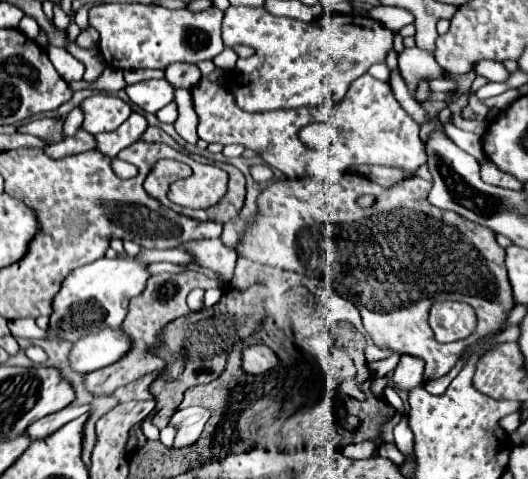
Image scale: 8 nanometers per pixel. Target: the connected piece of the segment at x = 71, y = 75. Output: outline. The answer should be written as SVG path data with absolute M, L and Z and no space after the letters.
M46 47L50 61L54 63L56 71L60 73L62 79L66 81L80 81L84 71L82 71L82 63L78 63L78 59L74 59L70 53L66 53L60 47Z

